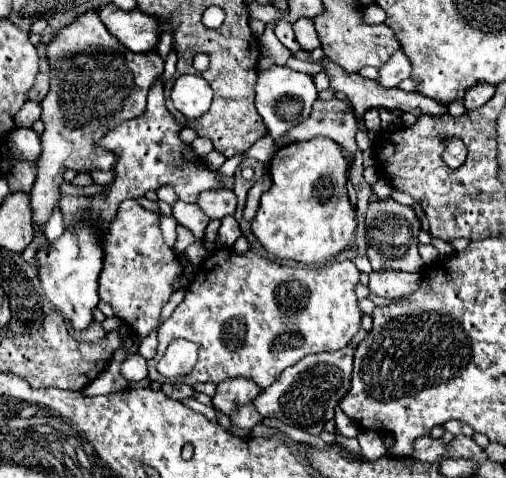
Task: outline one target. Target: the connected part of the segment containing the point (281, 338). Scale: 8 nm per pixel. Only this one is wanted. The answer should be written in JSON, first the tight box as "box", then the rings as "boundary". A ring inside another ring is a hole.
{"box":[147,249,363,389],"boundary":[[[215,249],[199,267],[191,287],[185,293],[185,299],[175,307],[173,315],[159,327],[157,355],[147,361],[149,379],[157,383],[187,383],[195,387],[197,383],[223,383],[227,379],[245,377],[255,381],[261,389],[267,389],[277,381],[277,377],[289,365],[295,365],[305,355],[335,351],[345,347],[353,335],[359,331],[359,319],[363,317],[359,301],[355,295],[355,285],[359,283],[359,269],[353,261],[337,261],[323,269],[295,269],[285,267],[275,261],[269,261],[253,251],[237,255],[231,249]],[[183,337],[199,347],[199,359],[193,373],[179,379],[163,379],[157,373],[157,363],[163,357],[171,339]]]}

